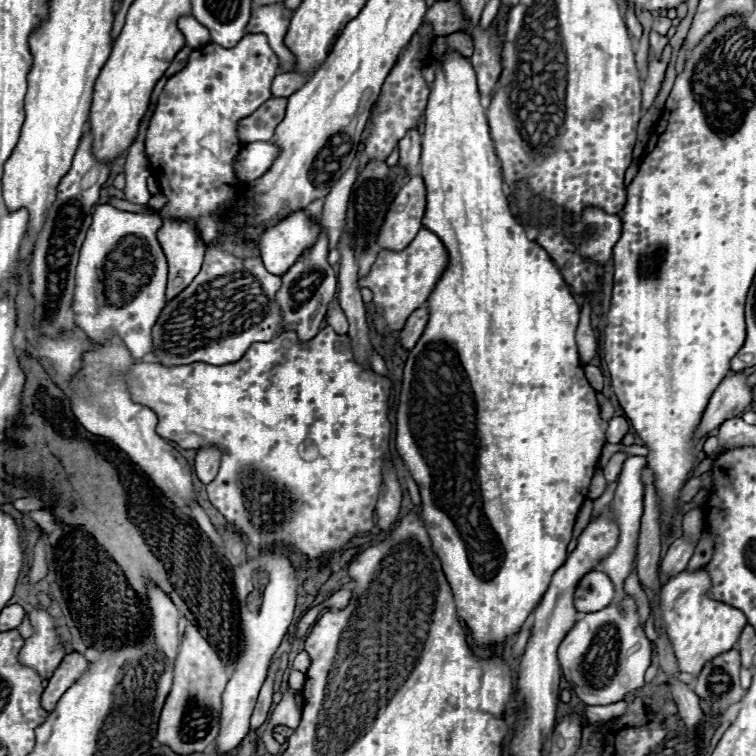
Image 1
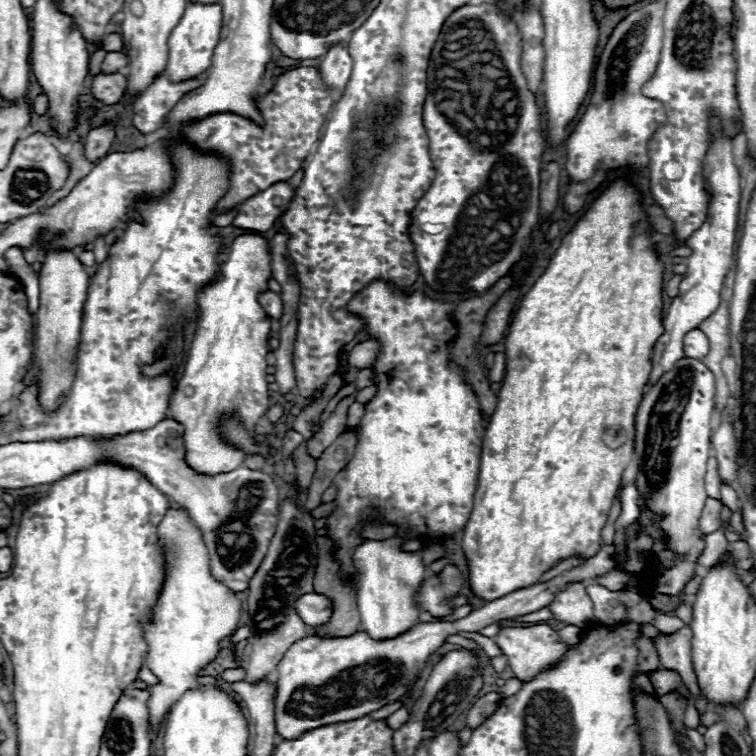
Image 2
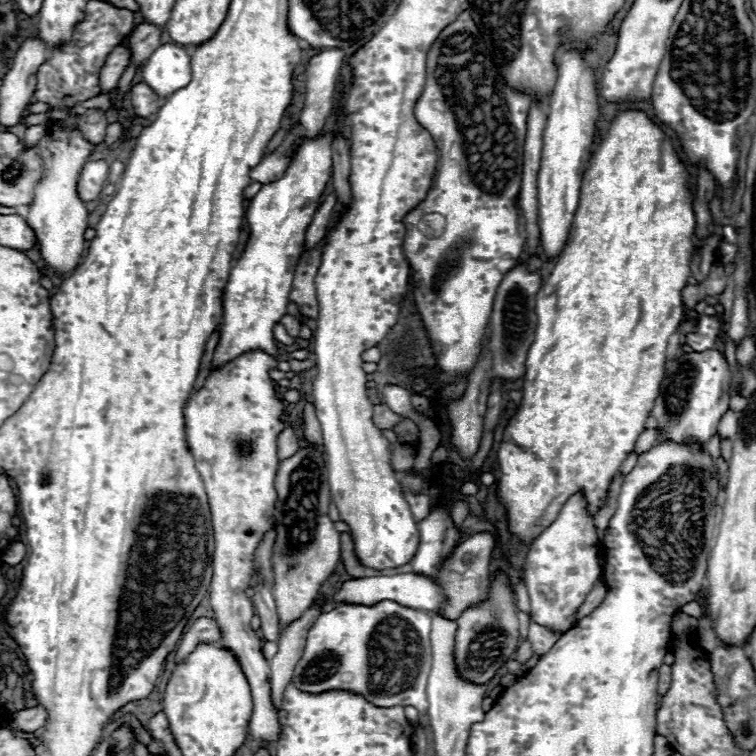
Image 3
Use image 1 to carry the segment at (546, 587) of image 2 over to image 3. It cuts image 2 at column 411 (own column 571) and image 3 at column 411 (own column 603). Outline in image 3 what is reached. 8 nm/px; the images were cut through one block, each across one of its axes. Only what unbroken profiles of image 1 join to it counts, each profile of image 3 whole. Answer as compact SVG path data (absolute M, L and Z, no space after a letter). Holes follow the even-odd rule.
M390 600L372 608L340 604L320 614L308 630L292 682L308 694L348 690L378 708L414 706L420 716L426 716L426 682L432 664L430 626L432 620L426 612L402 608Z

